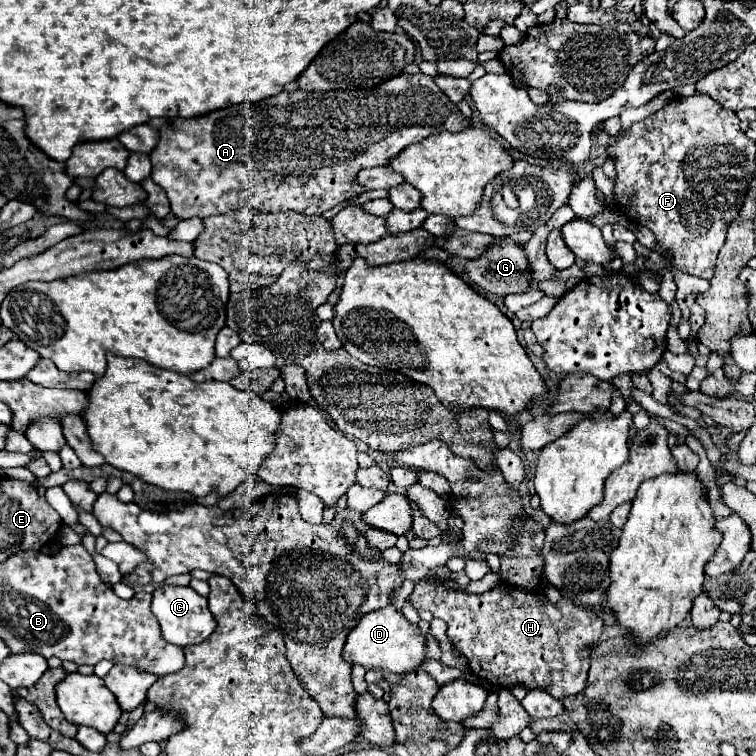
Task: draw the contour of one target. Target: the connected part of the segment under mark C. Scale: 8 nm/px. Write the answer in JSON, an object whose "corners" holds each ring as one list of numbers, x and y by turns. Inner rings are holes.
{"corners":[[160,586,152,592,152,614,156,616,162,636,176,646,188,646,188,644,200,644,204,642,214,630,216,620,208,612,208,600,194,592,190,586]]}

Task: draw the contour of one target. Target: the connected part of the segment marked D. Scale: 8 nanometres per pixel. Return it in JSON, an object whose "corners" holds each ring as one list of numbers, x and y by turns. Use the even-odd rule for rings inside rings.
{"corners":[[386,606,378,612,370,612,348,634,344,644,344,658,352,664,360,664,366,670,384,668,394,674,406,674,416,670,426,660,426,636,416,624,410,624,400,610]]}

